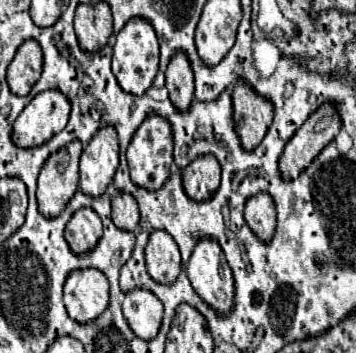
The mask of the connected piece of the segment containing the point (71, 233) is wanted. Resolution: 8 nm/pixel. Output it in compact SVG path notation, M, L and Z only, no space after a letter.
M82 207L80 211L76 211L64 229L64 237L70 249L78 255L88 253L96 245L100 235L102 235L102 221L98 213L92 211L92 207Z

